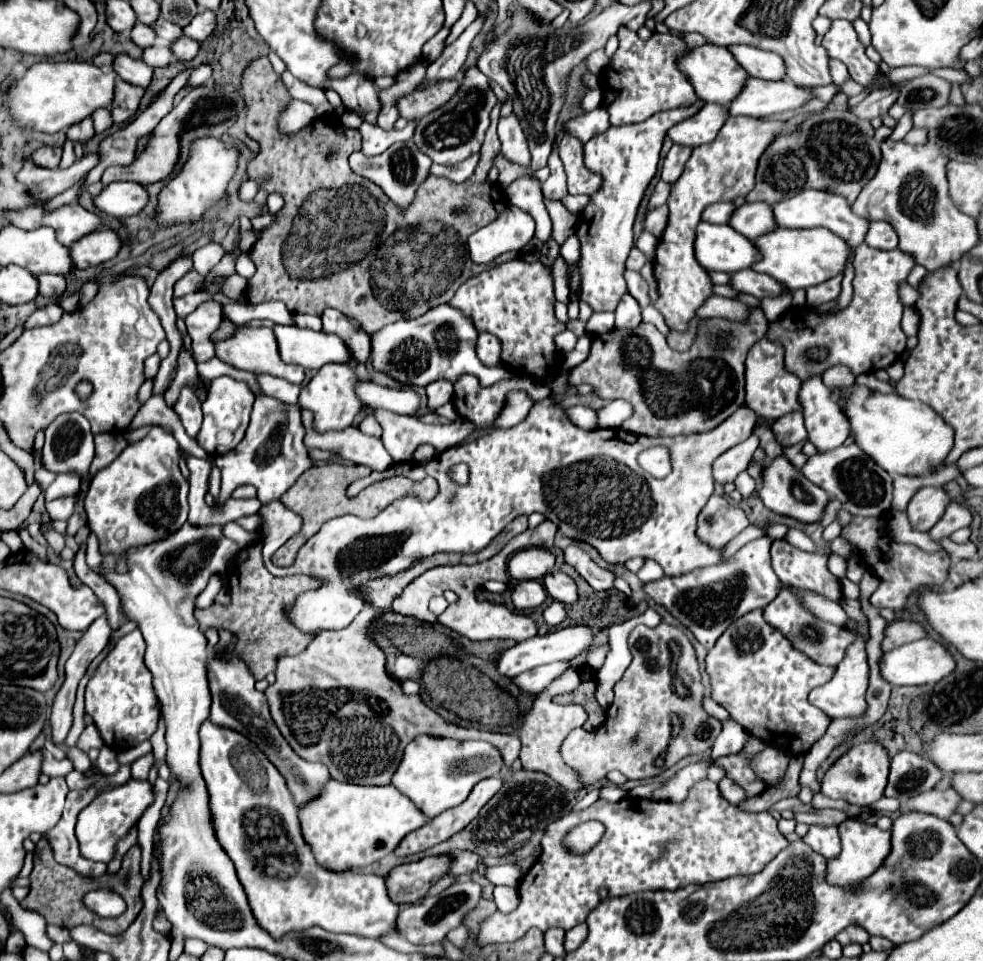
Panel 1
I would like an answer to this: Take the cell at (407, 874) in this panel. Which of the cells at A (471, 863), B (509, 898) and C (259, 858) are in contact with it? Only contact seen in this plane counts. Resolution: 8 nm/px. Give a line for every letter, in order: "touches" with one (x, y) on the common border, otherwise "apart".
A: touches (452, 863)
B: apart
C: touches (389, 894)

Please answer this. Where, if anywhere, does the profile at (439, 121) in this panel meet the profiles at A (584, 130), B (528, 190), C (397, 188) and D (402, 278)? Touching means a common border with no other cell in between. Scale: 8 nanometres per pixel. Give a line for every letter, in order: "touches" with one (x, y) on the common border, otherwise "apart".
A: apart
B: apart
C: touches (421, 151)
D: touches (488, 126)

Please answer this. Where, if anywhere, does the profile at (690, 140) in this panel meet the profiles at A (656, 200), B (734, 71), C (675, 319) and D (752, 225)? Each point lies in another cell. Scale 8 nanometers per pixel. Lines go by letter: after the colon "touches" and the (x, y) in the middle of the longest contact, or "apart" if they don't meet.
A: apart
B: touches (716, 103)
C: touches (716, 135)
D: apart

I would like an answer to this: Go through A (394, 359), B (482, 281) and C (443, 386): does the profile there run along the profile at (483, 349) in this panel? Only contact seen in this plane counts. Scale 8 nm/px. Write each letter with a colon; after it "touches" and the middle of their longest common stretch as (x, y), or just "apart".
A: touches (480, 359)
B: touches (499, 339)
C: apart

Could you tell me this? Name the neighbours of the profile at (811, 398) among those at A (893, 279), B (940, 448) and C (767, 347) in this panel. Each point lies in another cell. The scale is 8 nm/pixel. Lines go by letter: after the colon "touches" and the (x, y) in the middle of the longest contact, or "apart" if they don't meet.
A: touches (812, 374)
B: touches (842, 411)
C: touches (798, 397)

